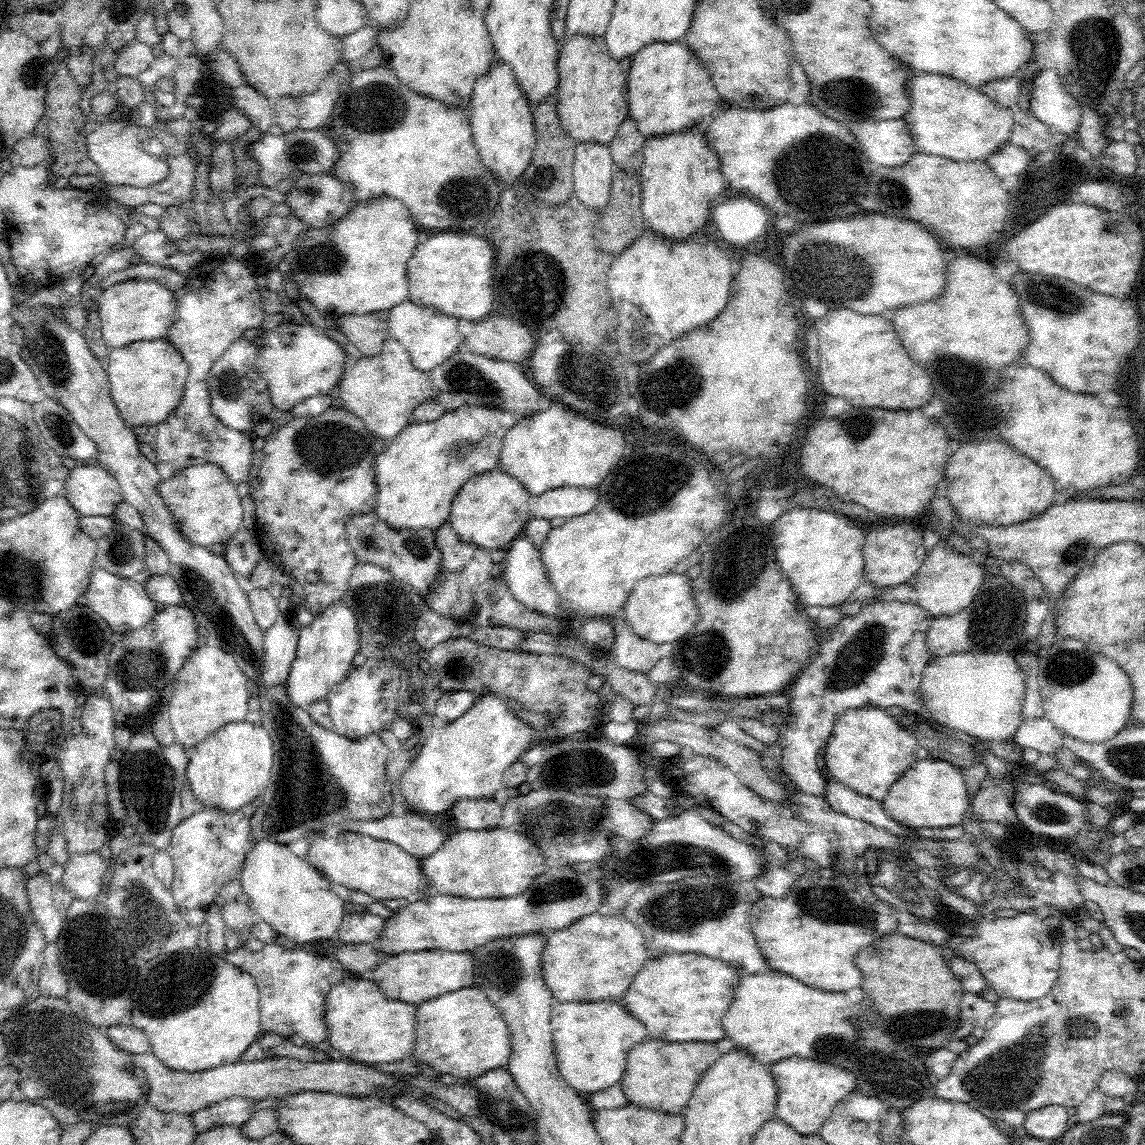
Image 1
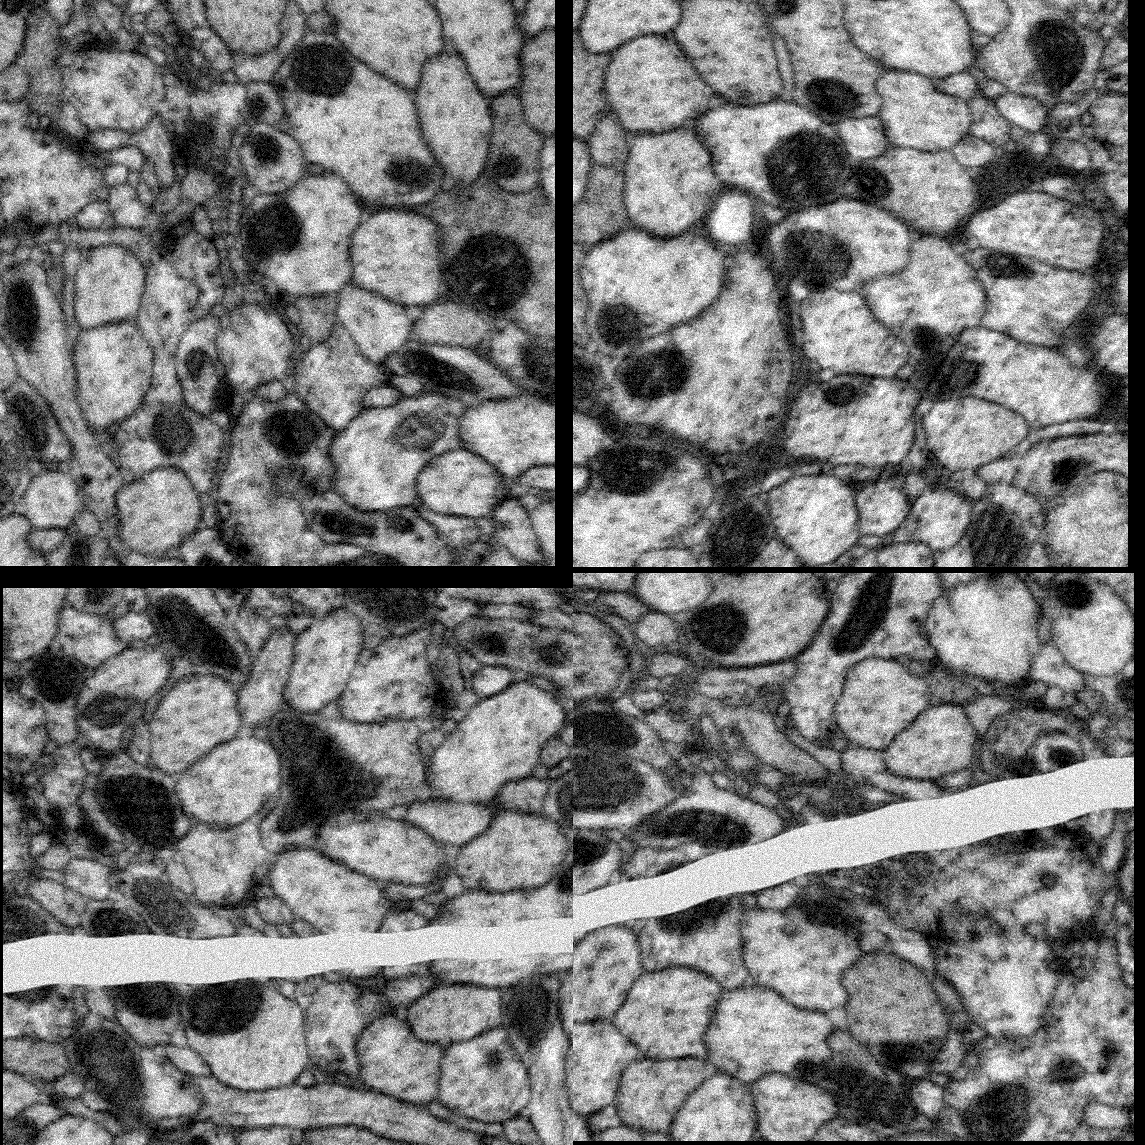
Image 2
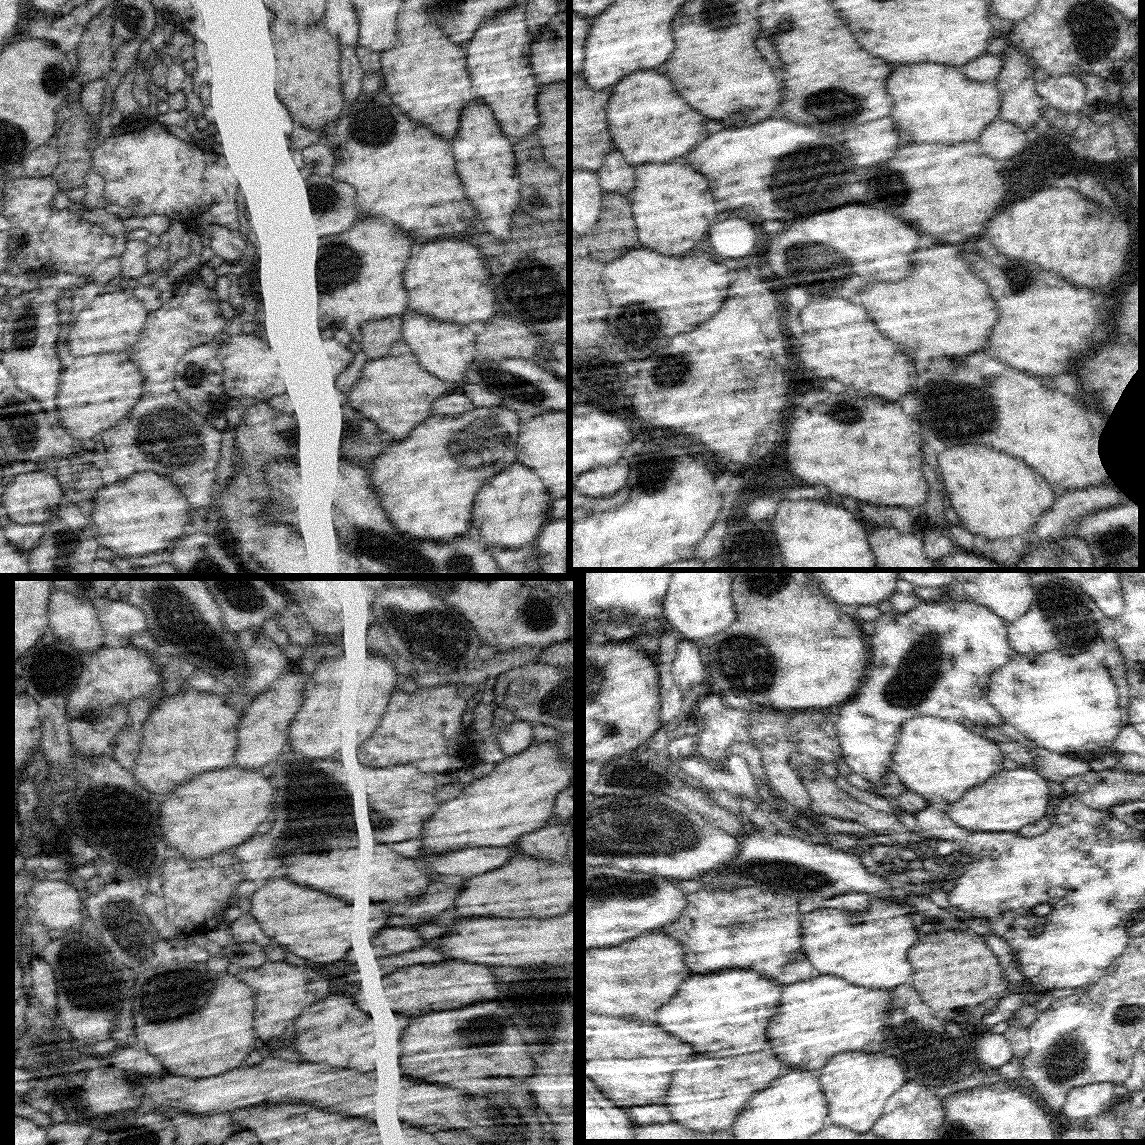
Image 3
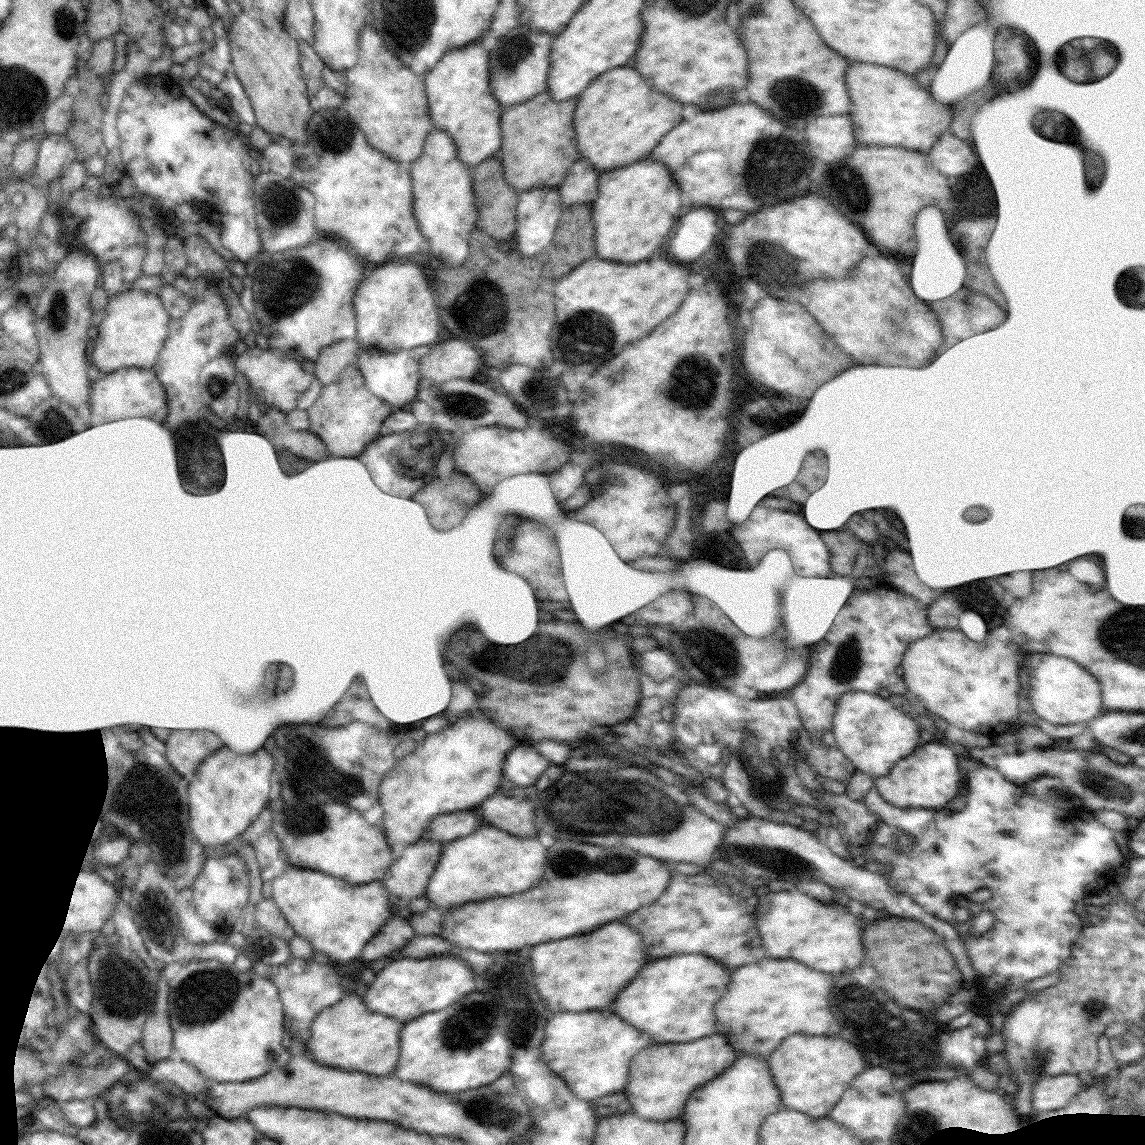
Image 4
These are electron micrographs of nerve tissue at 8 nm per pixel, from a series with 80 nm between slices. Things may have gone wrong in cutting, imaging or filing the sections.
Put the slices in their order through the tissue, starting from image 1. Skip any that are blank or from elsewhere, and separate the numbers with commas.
1, 2, 3, 4

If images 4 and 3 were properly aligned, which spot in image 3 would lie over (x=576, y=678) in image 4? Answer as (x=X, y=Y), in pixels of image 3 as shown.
(x=616, y=702)

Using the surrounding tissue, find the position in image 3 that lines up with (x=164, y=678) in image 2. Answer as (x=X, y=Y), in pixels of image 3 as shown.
(x=161, y=681)

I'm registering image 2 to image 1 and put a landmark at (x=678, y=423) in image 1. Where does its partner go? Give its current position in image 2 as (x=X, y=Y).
(x=666, y=406)

